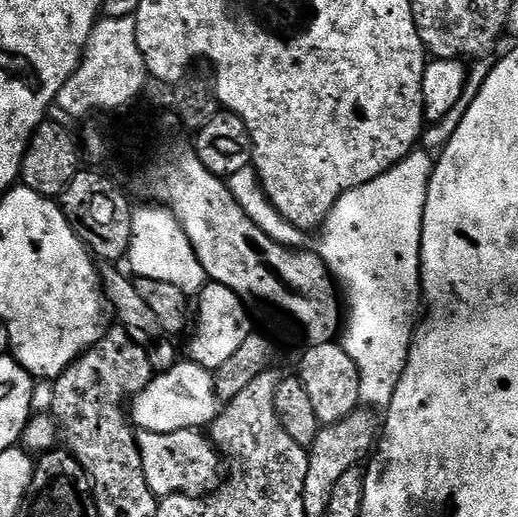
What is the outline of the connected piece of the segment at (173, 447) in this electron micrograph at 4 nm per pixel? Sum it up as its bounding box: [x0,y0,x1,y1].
[137,428,223,496]

